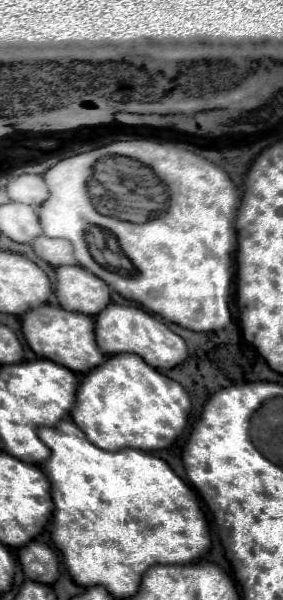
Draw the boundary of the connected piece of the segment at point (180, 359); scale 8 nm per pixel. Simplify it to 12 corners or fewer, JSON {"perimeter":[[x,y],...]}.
{"perimeter":[[139,306],[95,320],[103,354],[139,354],[157,370],[187,358],[185,340]]}

